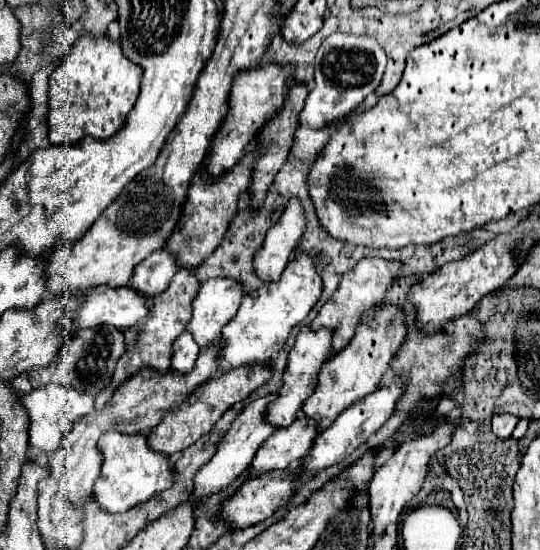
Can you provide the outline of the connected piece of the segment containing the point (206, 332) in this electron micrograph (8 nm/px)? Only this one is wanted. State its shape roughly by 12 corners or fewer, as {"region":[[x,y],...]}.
{"region":[[211,278],[193,300],[187,330],[201,350],[239,308],[235,280]]}

